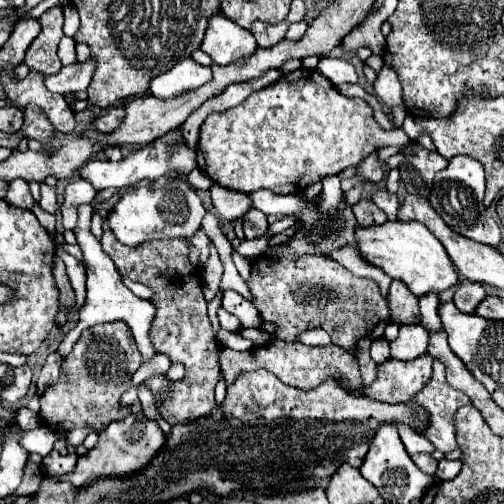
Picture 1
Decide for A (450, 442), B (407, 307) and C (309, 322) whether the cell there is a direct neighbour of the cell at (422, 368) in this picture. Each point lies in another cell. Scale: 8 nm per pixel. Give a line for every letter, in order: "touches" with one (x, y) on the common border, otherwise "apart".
A: touches (426, 383)
B: apart
C: touches (375, 378)

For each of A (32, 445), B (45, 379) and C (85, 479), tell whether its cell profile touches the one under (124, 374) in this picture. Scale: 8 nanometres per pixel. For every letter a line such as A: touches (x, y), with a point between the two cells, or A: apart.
A: touches (53, 431)
B: touches (59, 377)
C: touches (115, 420)

